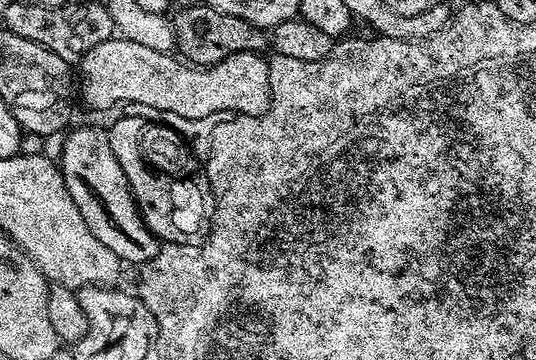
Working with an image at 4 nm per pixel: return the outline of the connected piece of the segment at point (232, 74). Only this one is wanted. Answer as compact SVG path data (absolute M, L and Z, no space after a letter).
M112 36L91 48L79 61L79 98L93 110L139 103L165 114L174 112L180 121L203 120L211 114L259 116L269 110L269 60L258 51L227 56L217 65L196 67L169 52L159 52L122 36Z

